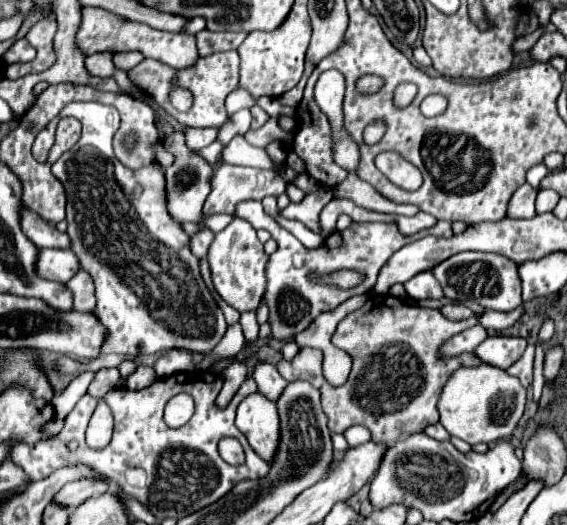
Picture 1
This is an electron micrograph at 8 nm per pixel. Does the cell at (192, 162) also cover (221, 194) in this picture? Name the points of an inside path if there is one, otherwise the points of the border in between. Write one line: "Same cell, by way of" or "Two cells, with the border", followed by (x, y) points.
Two cells, with the border (215, 168), (214, 176), (211, 180), (211, 191), (208, 197), (206, 197), (206, 201), (204, 201), (202, 215), (208, 217), (214, 214), (235, 214)

